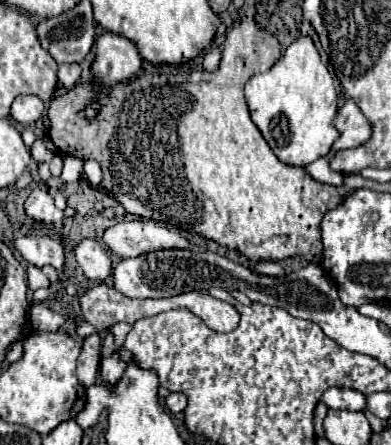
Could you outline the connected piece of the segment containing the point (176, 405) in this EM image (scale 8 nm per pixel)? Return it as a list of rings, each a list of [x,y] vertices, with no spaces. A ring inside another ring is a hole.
[[[169,393],[169,395],[165,397],[165,407],[167,407],[167,411],[171,411],[173,415],[181,417],[183,411],[185,411],[185,407],[187,407],[187,399],[185,399],[185,395],[181,395],[181,393]]]

